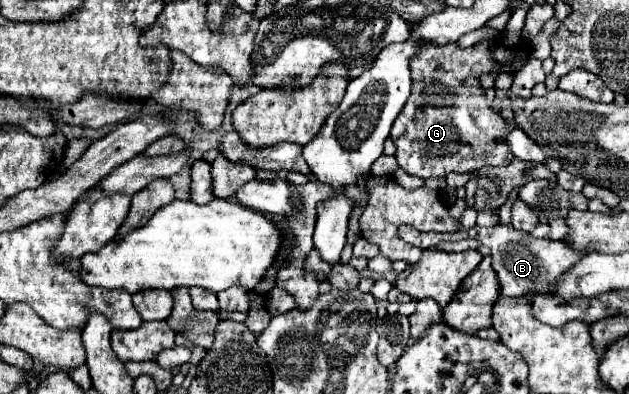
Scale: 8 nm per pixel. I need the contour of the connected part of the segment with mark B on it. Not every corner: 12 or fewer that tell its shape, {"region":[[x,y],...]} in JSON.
{"region":[[509,225],[467,235],[491,249],[503,297],[545,295],[583,257]]}

